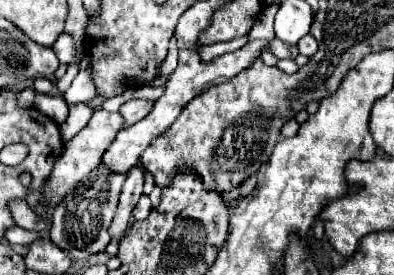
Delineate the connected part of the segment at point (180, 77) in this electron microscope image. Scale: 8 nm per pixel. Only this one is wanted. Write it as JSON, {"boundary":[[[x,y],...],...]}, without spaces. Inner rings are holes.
{"boundary":[[[279,38],[271,40],[271,42],[261,42],[261,40],[255,40],[255,42],[247,42],[243,48],[231,52],[231,54],[223,54],[219,58],[213,58],[211,62],[201,62],[199,60],[199,54],[197,50],[179,50],[179,62],[177,62],[177,68],[175,72],[169,76],[169,80],[165,82],[165,92],[159,100],[155,100],[151,112],[137,124],[129,126],[129,128],[123,128],[119,130],[119,134],[115,136],[113,144],[107,148],[107,152],[103,154],[103,164],[107,164],[107,168],[111,168],[111,172],[121,172],[121,174],[127,174],[127,168],[135,166],[135,162],[139,160],[139,156],[143,154],[143,150],[147,148],[147,144],[151,144],[153,138],[157,138],[159,134],[163,134],[163,130],[167,130],[167,126],[179,116],[183,104],[187,104],[191,100],[191,96],[197,96],[201,94],[203,90],[219,84],[219,82],[227,82],[231,80],[235,74],[239,74],[243,68],[247,68],[249,64],[253,64],[257,58],[259,58],[259,52],[263,46],[271,46],[273,54],[277,58],[291,58],[295,60],[297,58],[297,46],[291,46],[291,44],[283,44]]]}

